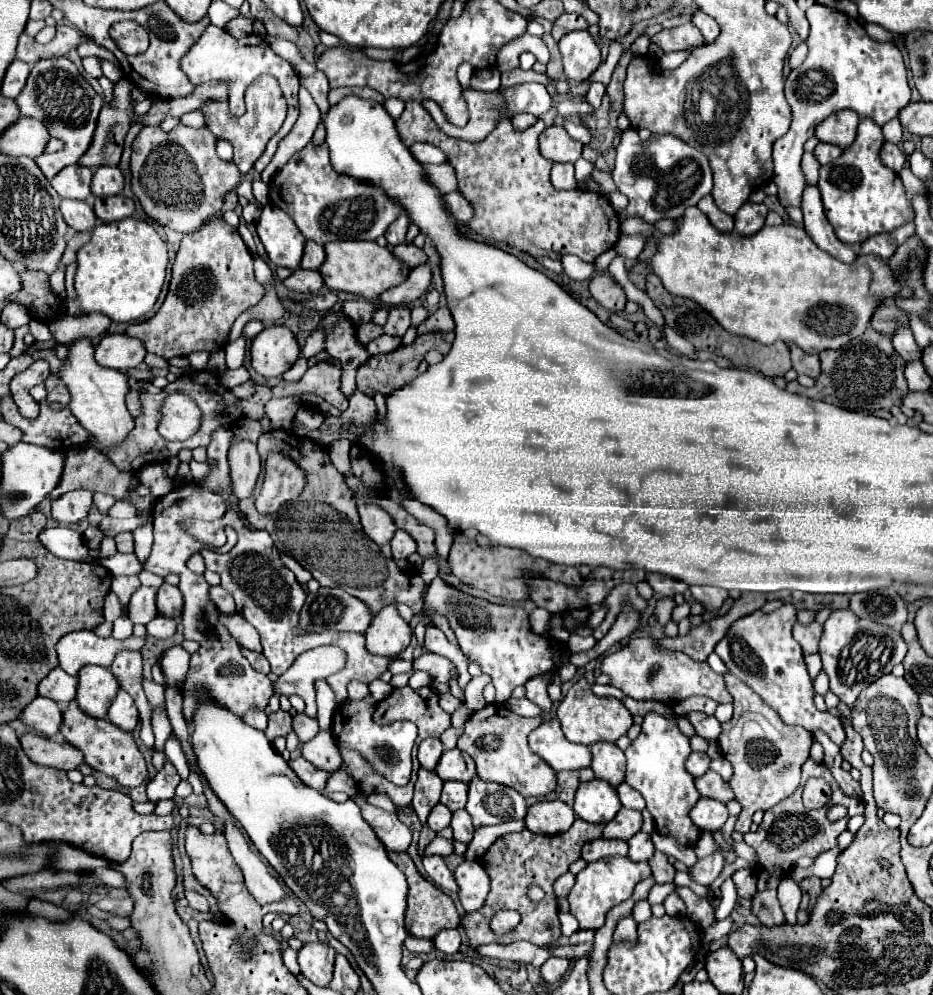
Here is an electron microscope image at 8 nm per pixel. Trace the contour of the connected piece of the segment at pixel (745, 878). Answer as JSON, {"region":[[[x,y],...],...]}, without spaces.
{"region":[[[743,868],[735,872],[732,876],[733,882],[737,888],[740,897],[751,899],[756,892],[756,874],[751,868]]]}

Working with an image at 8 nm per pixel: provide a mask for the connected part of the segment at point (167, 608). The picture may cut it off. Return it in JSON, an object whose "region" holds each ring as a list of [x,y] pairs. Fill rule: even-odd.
{"region":[[[163,582],[157,590],[157,612],[167,618],[181,618],[183,610],[183,594],[177,586]]]}

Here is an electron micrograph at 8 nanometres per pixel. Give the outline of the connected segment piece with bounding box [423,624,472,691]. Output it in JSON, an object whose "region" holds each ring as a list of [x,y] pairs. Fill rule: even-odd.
{"region":[[[429,624],[429,626],[427,626],[425,642],[423,642],[423,644],[425,644],[425,648],[427,648],[429,652],[439,654],[439,656],[445,656],[445,658],[449,658],[449,660],[457,666],[457,670],[459,670],[458,684],[461,686],[461,690],[464,691],[465,684],[467,684],[472,677],[469,676],[469,663],[467,658],[459,652],[459,648],[457,648],[455,644],[451,644],[451,642],[447,640],[447,636],[445,636],[435,624]]]}

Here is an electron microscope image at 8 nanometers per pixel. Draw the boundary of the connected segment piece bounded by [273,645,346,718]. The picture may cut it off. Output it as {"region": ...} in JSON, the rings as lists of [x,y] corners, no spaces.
{"region":[[[319,646],[303,652],[293,666],[273,682],[274,694],[301,696],[305,702],[305,714],[315,718],[315,682],[337,673],[344,667],[345,660],[345,652],[336,646]]]}

